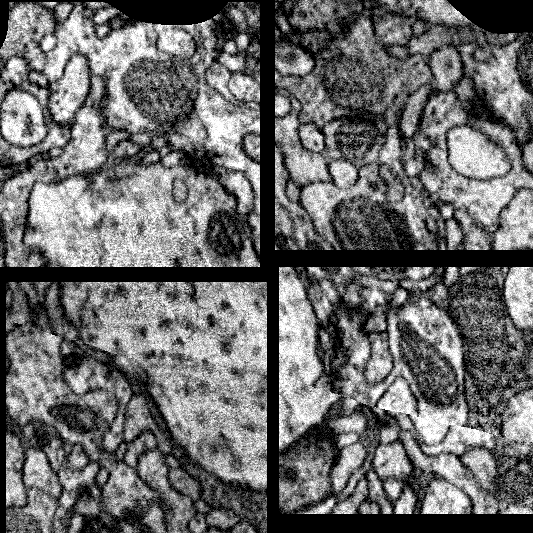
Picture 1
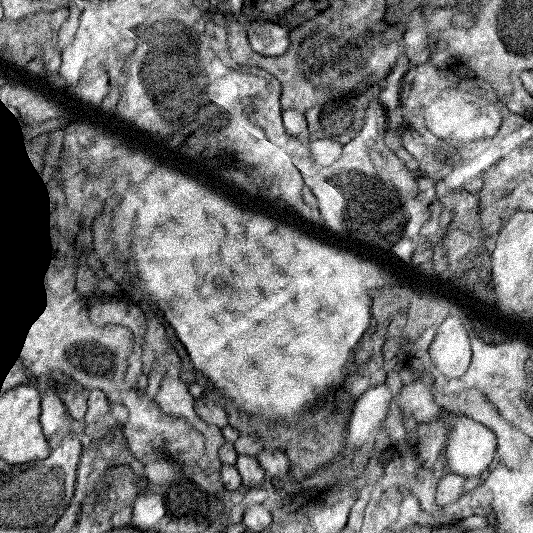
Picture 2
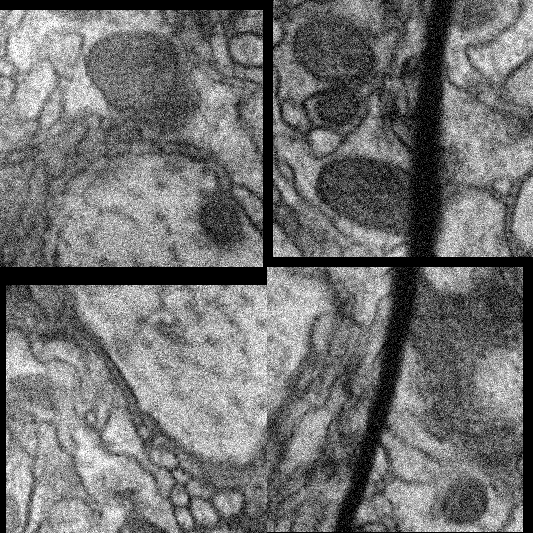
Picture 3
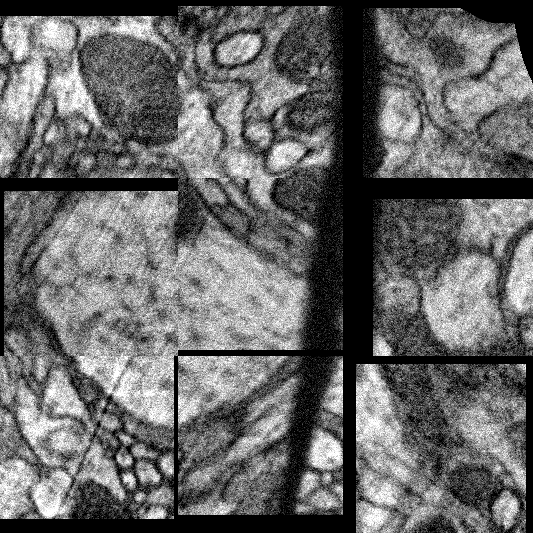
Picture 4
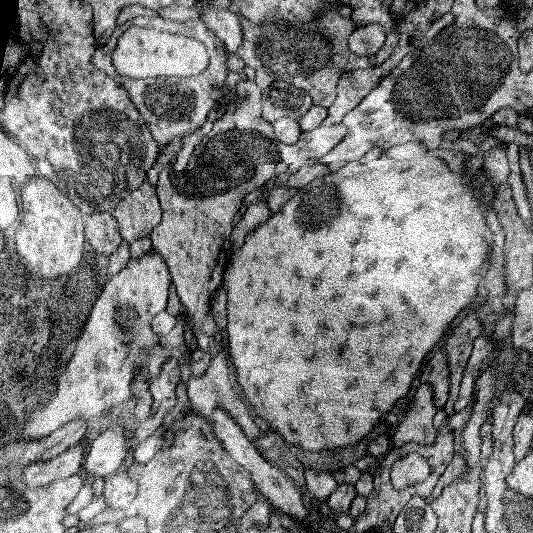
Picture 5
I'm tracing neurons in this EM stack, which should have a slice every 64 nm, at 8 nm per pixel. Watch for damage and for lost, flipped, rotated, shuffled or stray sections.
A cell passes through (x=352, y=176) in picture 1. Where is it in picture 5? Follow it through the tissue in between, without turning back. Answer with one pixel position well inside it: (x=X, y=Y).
(x=286, y=130)

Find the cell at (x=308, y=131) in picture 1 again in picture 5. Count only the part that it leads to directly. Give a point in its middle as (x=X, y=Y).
(x=316, y=114)

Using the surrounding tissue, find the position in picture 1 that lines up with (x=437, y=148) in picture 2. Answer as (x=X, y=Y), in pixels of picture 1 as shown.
(x=450, y=179)

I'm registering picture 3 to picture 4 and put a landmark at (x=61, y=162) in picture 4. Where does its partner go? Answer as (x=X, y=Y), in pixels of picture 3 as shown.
(x=68, y=149)

